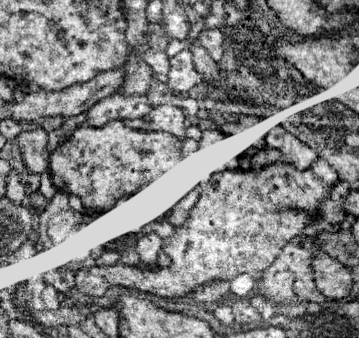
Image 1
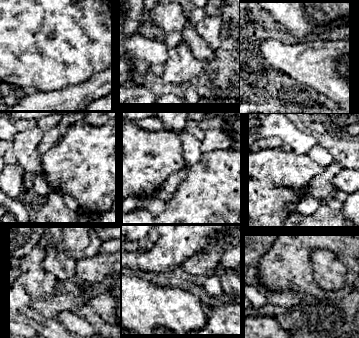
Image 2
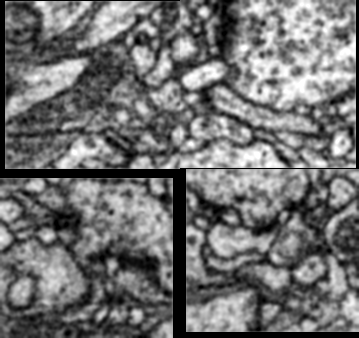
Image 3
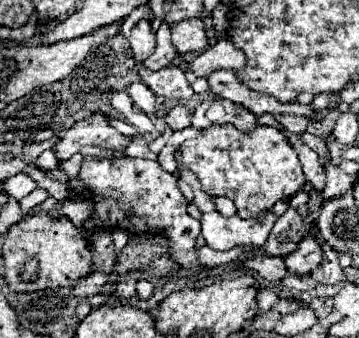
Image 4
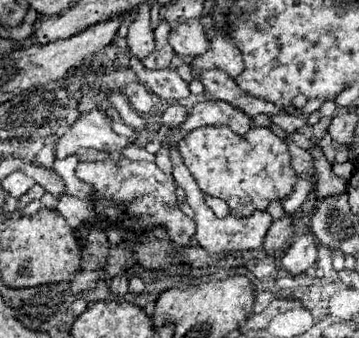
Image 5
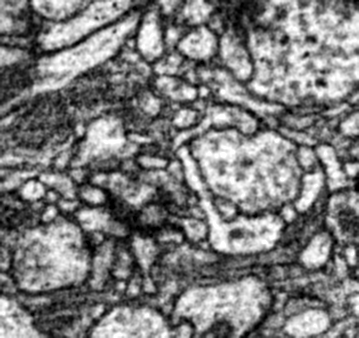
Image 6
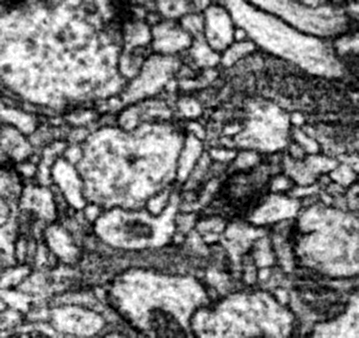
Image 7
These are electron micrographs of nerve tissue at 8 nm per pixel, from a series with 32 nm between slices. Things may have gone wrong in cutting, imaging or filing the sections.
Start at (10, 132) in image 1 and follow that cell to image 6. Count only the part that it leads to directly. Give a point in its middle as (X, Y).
(350, 126)

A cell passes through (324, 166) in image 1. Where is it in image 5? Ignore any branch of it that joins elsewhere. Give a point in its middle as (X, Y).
(45, 160)

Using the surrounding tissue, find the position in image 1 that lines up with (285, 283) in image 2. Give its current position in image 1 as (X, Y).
(290, 291)

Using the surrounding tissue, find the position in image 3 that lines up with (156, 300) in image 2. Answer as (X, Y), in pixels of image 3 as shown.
(206, 318)

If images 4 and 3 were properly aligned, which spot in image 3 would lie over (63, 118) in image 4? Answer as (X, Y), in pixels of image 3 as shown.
(65, 133)

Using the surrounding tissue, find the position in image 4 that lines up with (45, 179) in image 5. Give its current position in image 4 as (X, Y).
(50, 179)

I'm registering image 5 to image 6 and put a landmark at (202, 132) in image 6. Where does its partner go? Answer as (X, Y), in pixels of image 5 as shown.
(192, 127)

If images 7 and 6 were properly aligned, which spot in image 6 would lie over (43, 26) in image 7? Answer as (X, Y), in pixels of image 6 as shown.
(327, 27)

